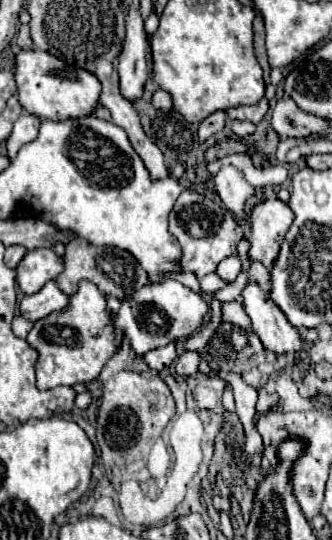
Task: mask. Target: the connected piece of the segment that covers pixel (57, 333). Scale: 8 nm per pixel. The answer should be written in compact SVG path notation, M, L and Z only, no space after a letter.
M89 281L79 283L77 295L69 297L67 309L37 321L27 343L39 353L37 389L53 389L57 385L89 383L99 377L103 365L117 353L117 331L111 323L111 311L105 295Z

